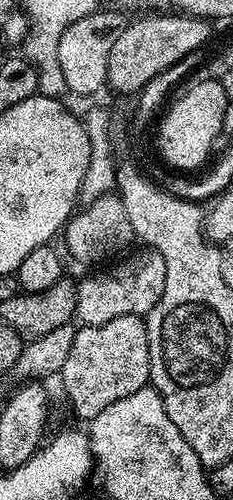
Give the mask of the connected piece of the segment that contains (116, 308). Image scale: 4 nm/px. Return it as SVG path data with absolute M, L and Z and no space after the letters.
M150 247L139 249L76 284L75 317L82 326L101 326L120 315L137 314L143 317L160 301L165 287L165 259Z

